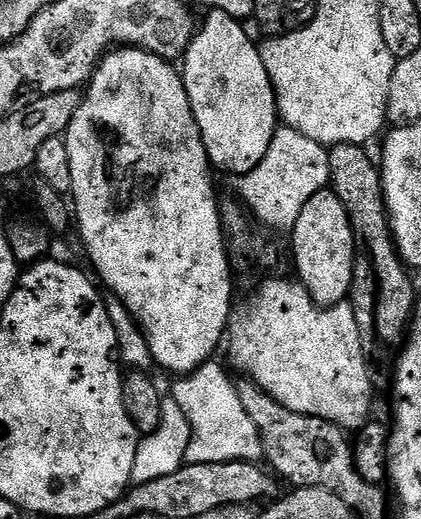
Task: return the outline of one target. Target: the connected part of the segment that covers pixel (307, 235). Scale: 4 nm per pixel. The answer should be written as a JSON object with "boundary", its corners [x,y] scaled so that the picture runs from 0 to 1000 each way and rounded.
{"boundary":[[[786,366],[746,374],[746,382],[717,397],[717,412],[708,412],[708,428],[689,443],[691,455],[694,486],[703,491],[701,530],[741,580],[755,592],[777,595],[819,584],[829,576],[836,538],[846,532],[846,478],[850,480],[822,397],[812,397],[812,389]]]}

